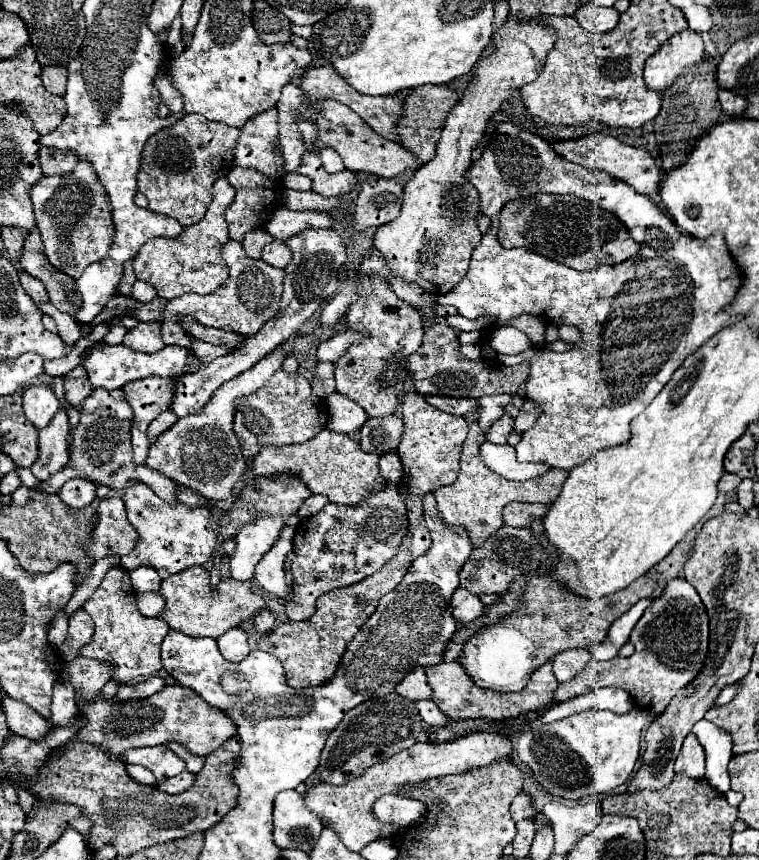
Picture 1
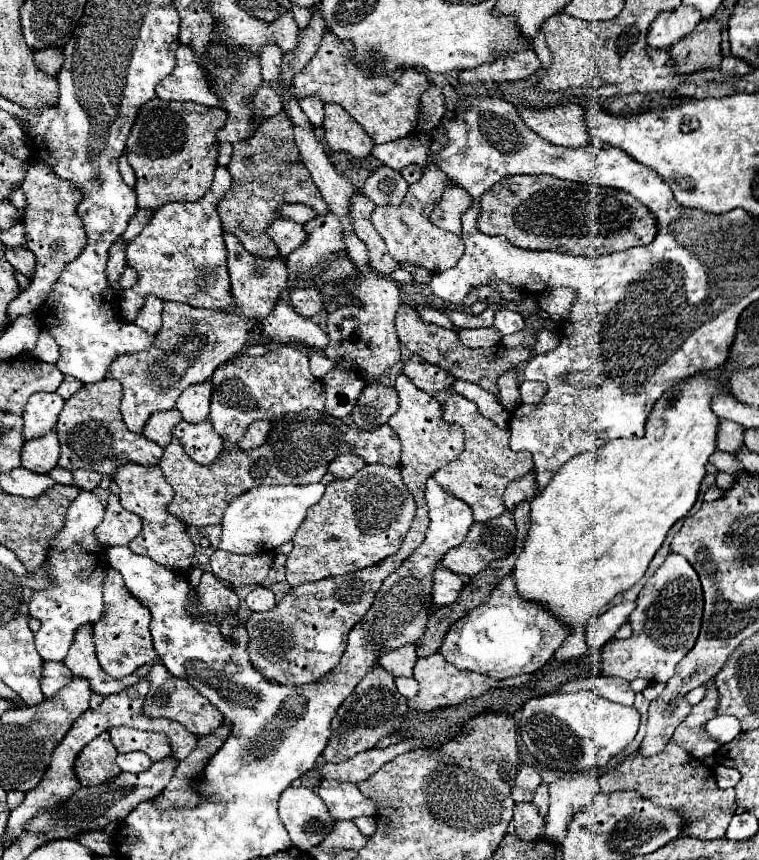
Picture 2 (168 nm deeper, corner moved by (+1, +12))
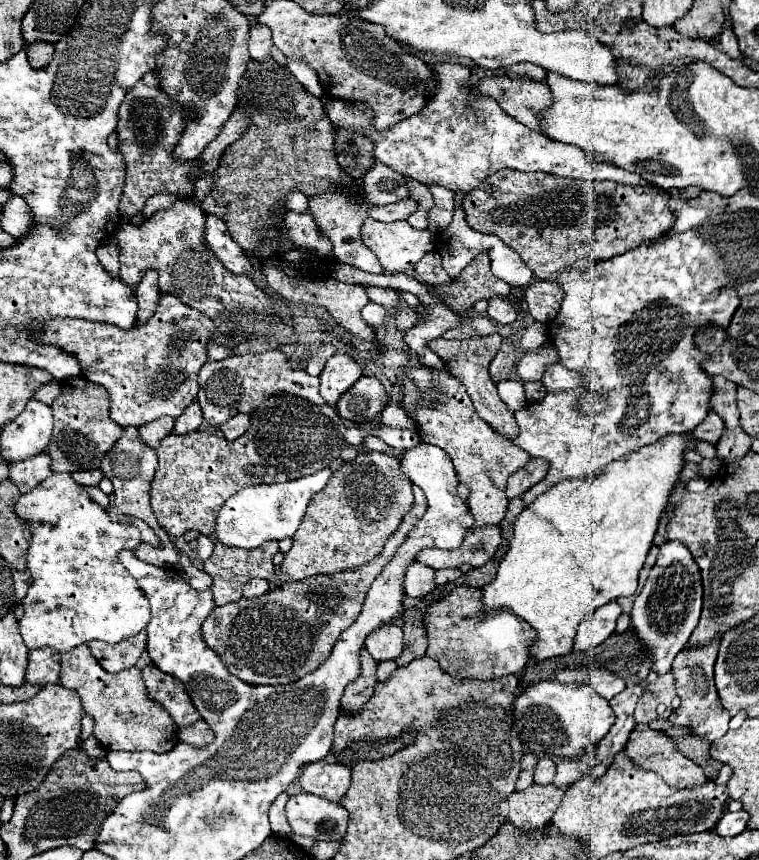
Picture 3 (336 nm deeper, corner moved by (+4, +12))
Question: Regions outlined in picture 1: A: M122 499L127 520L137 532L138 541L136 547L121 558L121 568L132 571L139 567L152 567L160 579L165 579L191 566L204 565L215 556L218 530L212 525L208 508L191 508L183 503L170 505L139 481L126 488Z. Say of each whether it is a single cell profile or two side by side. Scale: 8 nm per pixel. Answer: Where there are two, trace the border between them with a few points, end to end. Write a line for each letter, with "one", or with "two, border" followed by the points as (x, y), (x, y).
A: one

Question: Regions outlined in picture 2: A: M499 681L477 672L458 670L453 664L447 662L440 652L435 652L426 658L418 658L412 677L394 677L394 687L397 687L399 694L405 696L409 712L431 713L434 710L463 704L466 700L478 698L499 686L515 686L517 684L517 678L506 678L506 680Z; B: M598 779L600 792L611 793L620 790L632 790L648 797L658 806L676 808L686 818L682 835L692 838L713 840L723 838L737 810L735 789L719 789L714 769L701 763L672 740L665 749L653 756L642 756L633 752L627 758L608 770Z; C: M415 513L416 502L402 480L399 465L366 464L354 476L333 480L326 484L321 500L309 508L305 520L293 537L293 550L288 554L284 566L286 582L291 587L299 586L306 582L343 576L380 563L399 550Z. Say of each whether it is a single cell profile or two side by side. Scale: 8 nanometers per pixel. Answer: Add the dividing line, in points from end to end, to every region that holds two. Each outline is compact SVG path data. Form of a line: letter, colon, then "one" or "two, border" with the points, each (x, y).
A: two, border (411, 677), (417, 682), (417, 690), (413, 697), (406, 699)
B: one
C: one

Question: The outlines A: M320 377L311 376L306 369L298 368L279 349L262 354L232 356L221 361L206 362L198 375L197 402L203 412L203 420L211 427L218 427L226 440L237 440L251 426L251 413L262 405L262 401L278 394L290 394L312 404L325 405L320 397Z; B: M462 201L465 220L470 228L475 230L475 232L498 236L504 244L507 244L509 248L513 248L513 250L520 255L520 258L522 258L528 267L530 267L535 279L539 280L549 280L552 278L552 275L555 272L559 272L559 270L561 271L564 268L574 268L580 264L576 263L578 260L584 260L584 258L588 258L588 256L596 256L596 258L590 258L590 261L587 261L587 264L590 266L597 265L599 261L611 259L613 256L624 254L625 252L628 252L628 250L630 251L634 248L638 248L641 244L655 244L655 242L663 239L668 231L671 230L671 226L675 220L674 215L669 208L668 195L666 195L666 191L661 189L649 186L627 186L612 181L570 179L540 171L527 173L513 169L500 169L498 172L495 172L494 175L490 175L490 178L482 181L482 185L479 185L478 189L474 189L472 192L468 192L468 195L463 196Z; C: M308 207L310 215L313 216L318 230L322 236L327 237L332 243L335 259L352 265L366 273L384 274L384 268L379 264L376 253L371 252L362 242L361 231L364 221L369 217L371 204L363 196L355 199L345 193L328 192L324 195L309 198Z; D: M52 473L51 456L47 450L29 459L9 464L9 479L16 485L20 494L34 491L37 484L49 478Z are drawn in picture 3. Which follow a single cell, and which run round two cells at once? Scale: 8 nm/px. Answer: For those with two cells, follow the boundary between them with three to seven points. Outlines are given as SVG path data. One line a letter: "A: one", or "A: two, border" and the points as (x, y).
A: two, border (250, 415), (243, 412), (237, 413), (218, 427)
B: one
C: one
D: one

